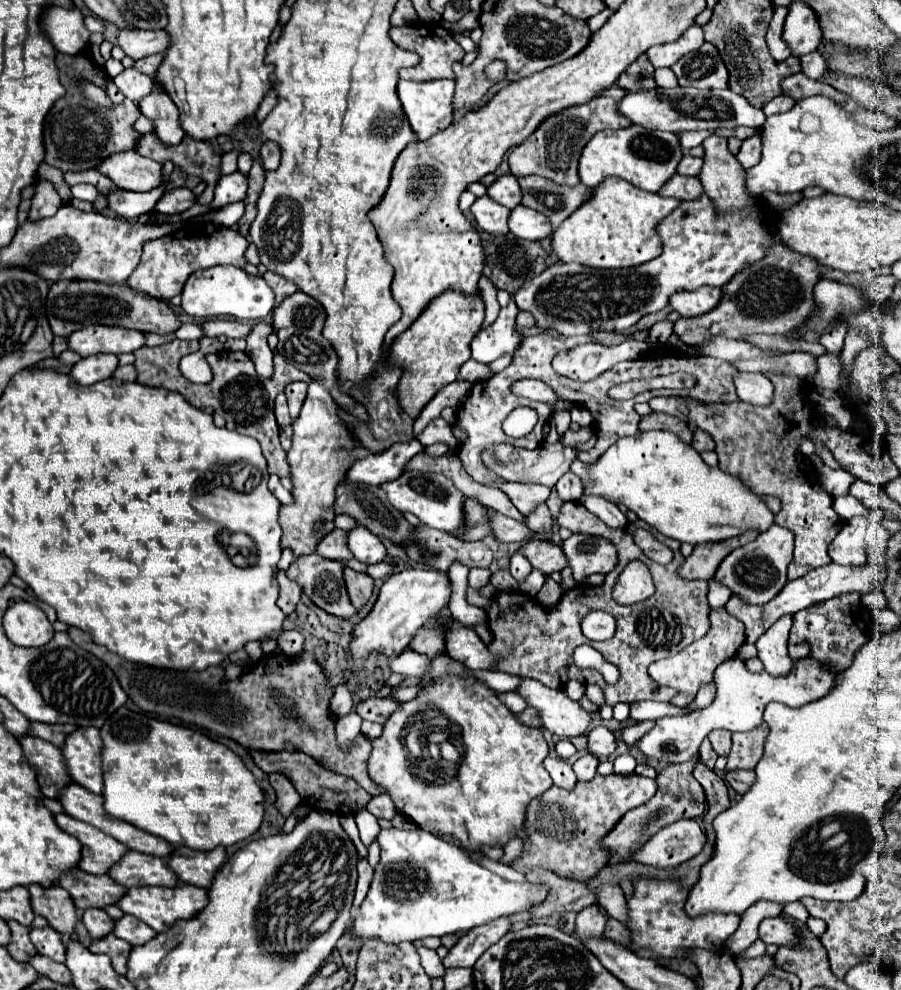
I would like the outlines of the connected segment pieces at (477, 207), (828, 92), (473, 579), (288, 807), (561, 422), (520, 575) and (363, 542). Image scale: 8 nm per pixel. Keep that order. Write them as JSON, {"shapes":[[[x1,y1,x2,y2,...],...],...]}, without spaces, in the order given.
{"shapes":[[[479,196,471,206,471,214,479,224,479,228,483,228,493,236,503,236,509,232,507,228,509,208,493,202,489,196]],[[803,72,789,74,789,76,781,82,781,88,783,88,783,94,789,96,789,98,793,98,793,100,801,100,801,98,807,98,807,96,813,96,813,94,827,96,827,98,831,98,831,100,837,102,837,104,843,104,843,102,849,100,847,94,835,90,835,88,829,86,827,82,811,80,811,78,805,76]],[[469,570,469,586,471,588,481,588,489,582,491,570]],[[271,774,269,782,277,794,277,800,275,800,277,812,283,816,289,816,295,810,295,806,301,804,301,798,299,798,295,786,283,774]],[[569,408,567,410,557,410,555,412,555,426,557,426,557,432,559,434,563,434,567,428,569,428,569,424,571,424,571,416,569,416]],[[513,554,513,556,511,556,511,566,509,566,509,570,511,570,513,578,521,584,521,582,525,582,525,578,529,576,529,572,531,572,533,568,531,568,531,564,525,560,523,554]],[[357,522,351,530,349,530,349,550,353,552,353,556,365,564,377,564,385,558,385,546,383,542,371,534,361,522]]]}

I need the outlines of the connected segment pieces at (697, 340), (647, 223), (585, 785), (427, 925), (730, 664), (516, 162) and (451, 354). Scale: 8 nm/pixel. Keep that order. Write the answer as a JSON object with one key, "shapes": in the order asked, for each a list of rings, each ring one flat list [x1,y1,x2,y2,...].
{"shapes":[[[777,242,767,248,765,258,735,274,735,278,731,278,731,282,727,282,727,286,721,288,723,298,719,306,711,310,711,314,699,314,699,318,679,318,675,322,673,332,689,346,701,344,709,334,723,334,733,340,741,340,741,336,755,332,785,334,809,320,811,312,815,310,813,286,821,278,831,278,853,286,863,284,861,274,847,274,825,268,813,258,793,252,791,248]],[[605,178,593,188,591,198,555,230,551,248,561,262,579,262,591,268,639,266,661,254,661,240,655,232,655,224,675,206,679,206,675,198,643,192,621,178]],[[595,774,589,782,577,782,575,790,567,792,563,788,551,786,545,794,535,798,525,812,525,828,517,832,521,838,531,838,531,854,523,856,513,864,519,872,531,872,533,868,555,870,571,880,587,880,595,876,607,864,607,852,599,846,601,836,605,836,621,816,639,804,645,804,655,794,655,782,637,774]],[[381,828,377,834,377,842,381,846,381,862,375,868,375,876,369,888,365,902,361,904,361,916,351,922,351,930,359,938,381,938,387,944,399,942,417,942,425,936,445,936,467,932,475,926,487,924,499,916,511,916,533,904,545,900,549,888,541,884,515,884,499,878,497,874,485,870,477,862,473,862,463,850,457,846,425,832,425,830,397,830,397,828]],[[727,658,727,662,721,662,715,670,715,688,717,696,715,700,703,708,695,710,687,716,673,716,673,718,659,718,655,720,655,726,645,732,643,738,635,742,639,752,649,760,659,760,665,764,681,764,697,756,697,750,703,742,703,738,715,730,725,728,731,732,747,732,759,726,763,722,763,708,767,702,777,700,787,706,803,706,807,702,823,698,835,682,835,674,831,674,827,668,823,668,817,662,811,662,811,658,803,658,795,662,795,668,785,678,773,678,767,672,753,674,743,666,743,660]],[[619,86,607,88,601,96,593,98,587,102,587,106,575,106,567,108,563,112,557,112,549,116,523,144,519,144,511,154,509,154,509,168,511,174,517,178,538,175,549,178,557,184,563,186,577,186,579,176,577,176,577,160,581,154,581,148,589,142,589,138,605,128,625,128,629,122,617,114,615,102,623,96,625,92]],[[447,290,423,310,423,316,417,322,413,322,403,334,395,338,387,362,395,368,401,368,403,372,397,384,397,402,413,420,439,390,457,378,461,364,471,358,469,344,479,332,483,318,485,306,479,294,465,298,465,294]]]}

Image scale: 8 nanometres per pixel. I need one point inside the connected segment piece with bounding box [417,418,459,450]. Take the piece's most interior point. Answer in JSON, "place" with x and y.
{"place":[437,431]}

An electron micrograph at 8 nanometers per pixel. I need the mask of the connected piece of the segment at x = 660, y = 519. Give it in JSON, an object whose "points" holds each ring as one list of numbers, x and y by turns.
{"points":[[651,430,639,432,635,436,625,436,617,440,597,462,585,464,579,462,579,458,575,458,571,464,571,472,581,478,585,494,601,496,613,504,627,506,655,530,679,542,719,542,731,536,739,536,749,528,763,532,775,520,775,514,739,478,733,478,721,472,719,468,709,468,689,444,681,442,671,432]]}

